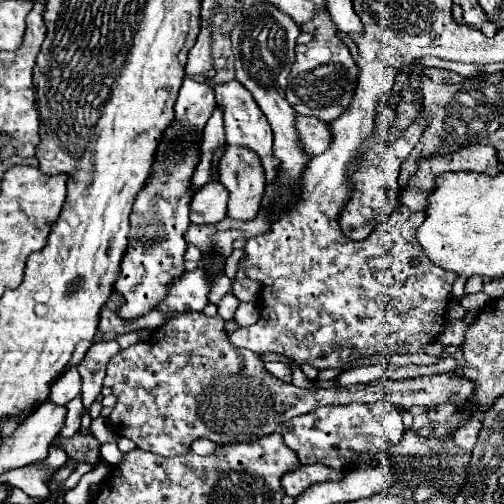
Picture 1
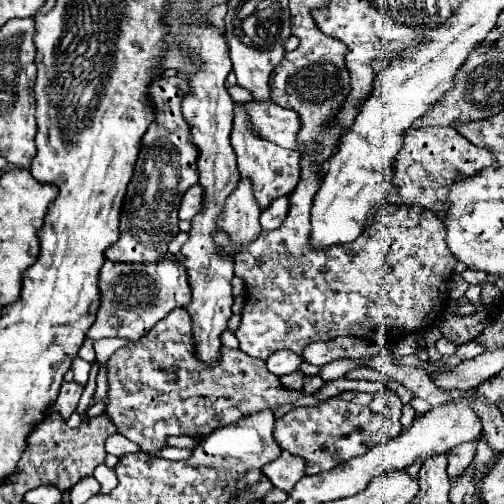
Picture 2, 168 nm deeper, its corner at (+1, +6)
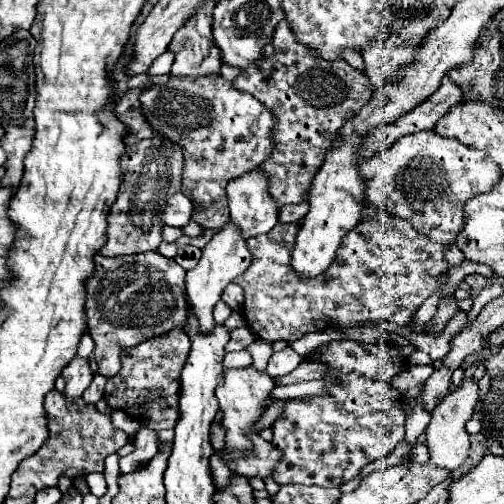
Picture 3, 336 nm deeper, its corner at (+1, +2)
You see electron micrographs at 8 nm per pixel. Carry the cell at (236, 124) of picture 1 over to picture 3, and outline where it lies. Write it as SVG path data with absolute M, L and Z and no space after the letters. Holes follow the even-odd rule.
M260 169L230 181L226 193L230 219L242 237L250 239L268 233L278 223L278 209L268 195L268 177Z

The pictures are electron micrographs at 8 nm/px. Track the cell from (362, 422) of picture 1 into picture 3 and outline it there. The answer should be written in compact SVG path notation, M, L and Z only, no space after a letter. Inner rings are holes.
M332 341L316 351L306 355L308 361L320 361L328 365L328 373L324 375L326 389L322 395L294 397L288 399L282 413L272 423L272 445L282 451L282 459L274 469L272 479L278 485L300 483L300 485L320 485L320 487L340 487L342 483L360 475L362 467L384 459L400 441L404 441L404 421L406 415L402 411L404 397L392 389L392 379L408 369L408 359L398 353L392 343L360 343L360 341Z

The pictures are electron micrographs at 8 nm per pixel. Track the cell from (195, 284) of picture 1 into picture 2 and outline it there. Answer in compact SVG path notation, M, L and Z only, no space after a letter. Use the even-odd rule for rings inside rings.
M162 259L156 263L112 263L106 261L100 271L102 305L96 321L86 333L88 339L98 341L106 337L128 337L130 341L140 339L158 321L162 321L174 307L186 307L192 299L188 273L178 261Z

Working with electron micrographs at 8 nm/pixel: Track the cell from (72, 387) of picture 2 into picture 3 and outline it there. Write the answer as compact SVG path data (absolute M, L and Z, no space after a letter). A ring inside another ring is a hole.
M74 357L64 369L62 369L62 377L66 379L66 389L64 389L64 397L66 399L78 399L84 389L90 385L92 381L92 371L90 371L90 365L88 365L88 359L82 359L82 357Z

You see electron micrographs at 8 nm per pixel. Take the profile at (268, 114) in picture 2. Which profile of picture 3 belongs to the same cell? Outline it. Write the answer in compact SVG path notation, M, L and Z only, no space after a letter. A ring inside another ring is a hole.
M222 75L200 79L170 77L164 85L152 85L140 93L146 121L164 139L180 145L184 153L182 193L198 207L192 221L202 229L222 227L228 221L226 185L256 169L272 151L272 127L276 119L250 93L240 93Z

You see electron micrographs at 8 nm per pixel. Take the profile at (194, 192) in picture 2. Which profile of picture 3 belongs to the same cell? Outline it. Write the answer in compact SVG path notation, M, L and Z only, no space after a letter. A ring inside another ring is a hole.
M182 193L172 195L162 209L164 223L172 225L172 227L184 227L184 223L188 223L190 215L192 215L192 213L188 213L188 205L192 205L192 203L186 195L182 195Z

